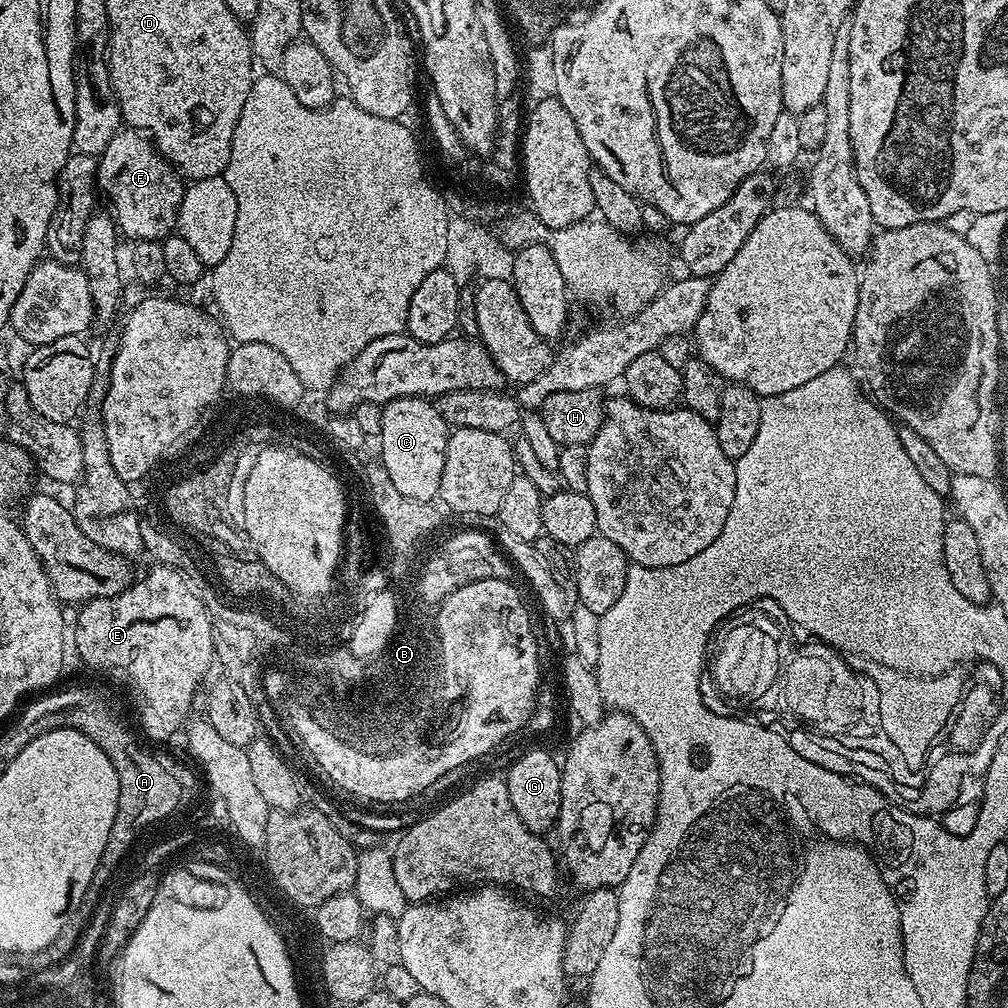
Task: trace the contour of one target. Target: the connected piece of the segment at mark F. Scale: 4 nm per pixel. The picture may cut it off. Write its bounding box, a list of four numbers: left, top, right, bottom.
[96,126,185,241]

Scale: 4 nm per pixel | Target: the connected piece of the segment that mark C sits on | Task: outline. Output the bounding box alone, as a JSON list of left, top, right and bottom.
[378,396,450,504]

